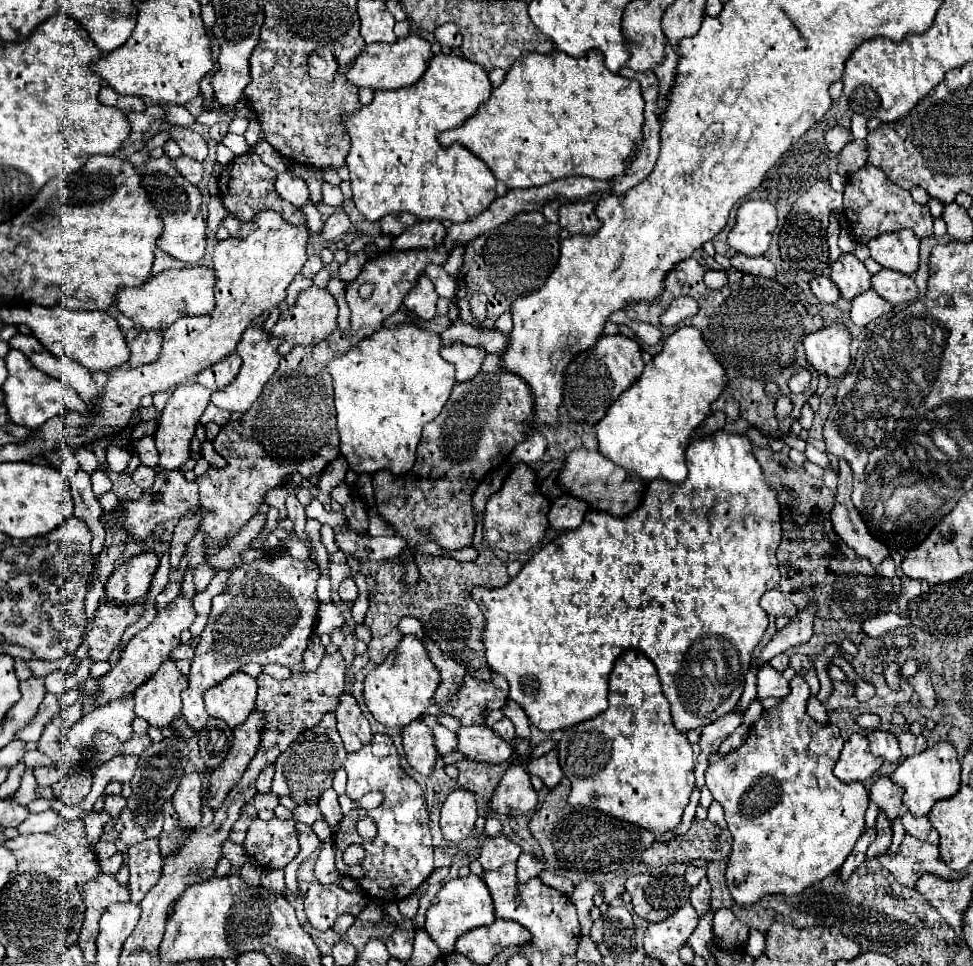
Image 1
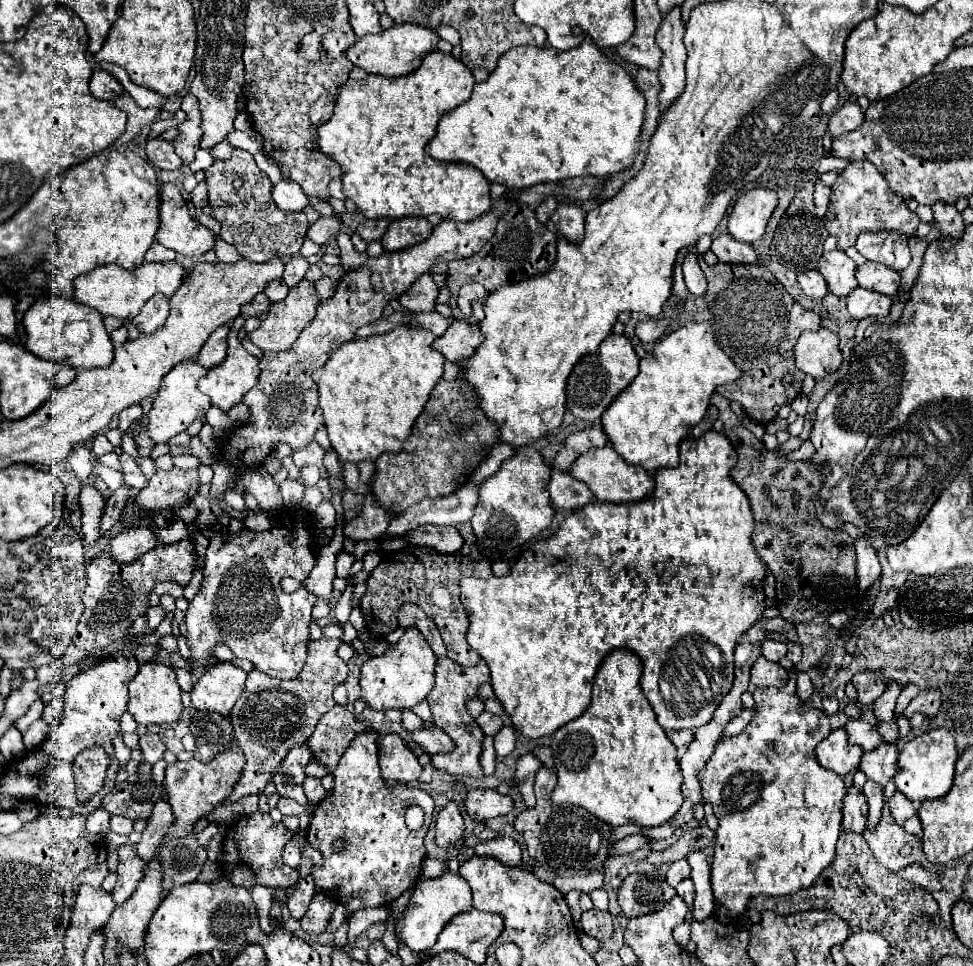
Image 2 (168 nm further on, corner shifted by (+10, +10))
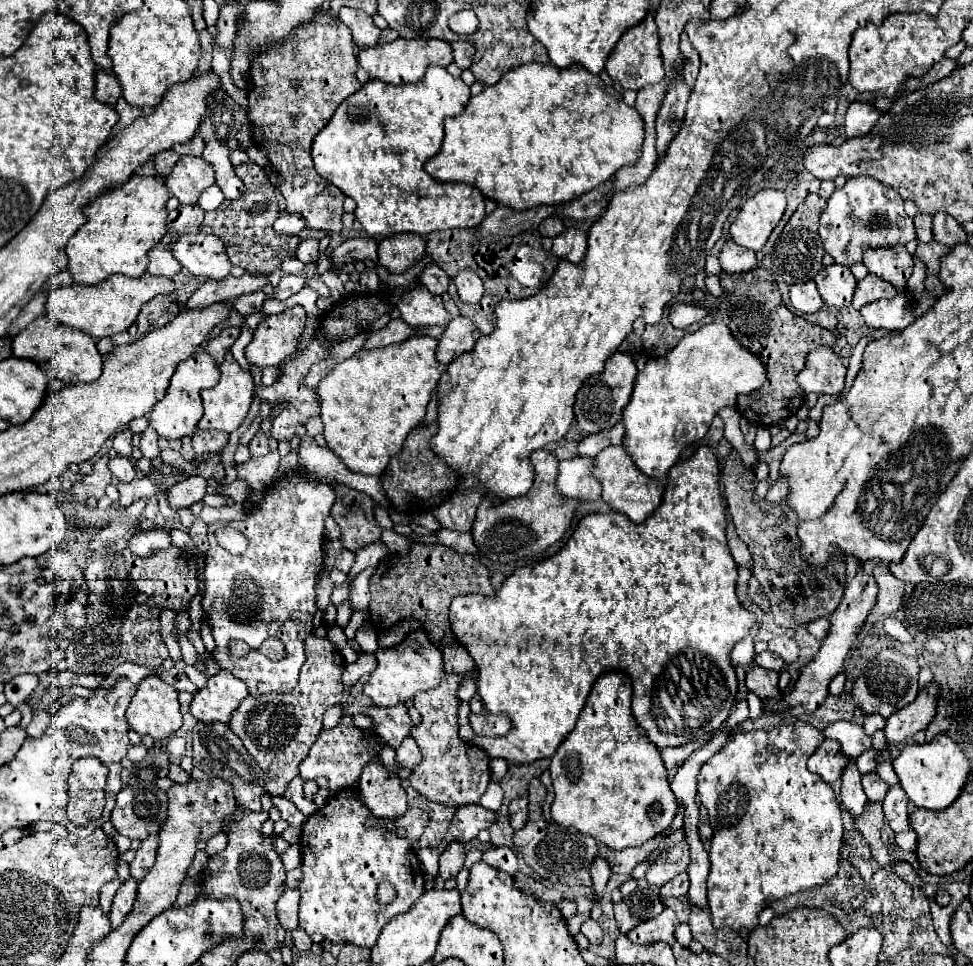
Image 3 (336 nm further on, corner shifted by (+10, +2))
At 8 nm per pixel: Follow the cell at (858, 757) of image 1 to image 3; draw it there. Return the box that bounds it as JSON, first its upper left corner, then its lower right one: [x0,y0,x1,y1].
[808,738,850,782]

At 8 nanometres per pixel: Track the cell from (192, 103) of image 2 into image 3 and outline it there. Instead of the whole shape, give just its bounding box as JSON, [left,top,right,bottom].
[166,156,214,204]

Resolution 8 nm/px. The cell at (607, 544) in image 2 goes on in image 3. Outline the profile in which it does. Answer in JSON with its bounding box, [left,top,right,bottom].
[450,446,756,764]

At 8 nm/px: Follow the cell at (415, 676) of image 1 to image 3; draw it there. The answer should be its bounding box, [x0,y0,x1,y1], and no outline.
[364,630,442,708]

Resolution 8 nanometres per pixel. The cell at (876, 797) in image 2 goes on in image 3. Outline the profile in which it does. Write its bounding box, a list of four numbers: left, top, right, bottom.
[862,772,888,802]

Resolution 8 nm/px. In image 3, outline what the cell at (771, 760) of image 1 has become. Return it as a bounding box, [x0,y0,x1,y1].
[698,722,842,930]

